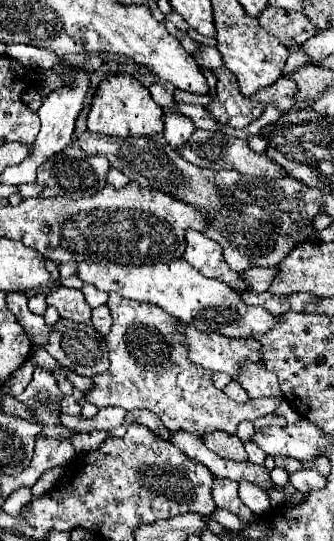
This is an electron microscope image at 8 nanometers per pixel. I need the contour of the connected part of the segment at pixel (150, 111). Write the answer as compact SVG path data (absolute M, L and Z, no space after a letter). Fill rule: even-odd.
M128 74L108 76L94 94L92 108L88 114L88 130L94 134L116 136L116 138L138 136L138 138L152 140L154 136L164 132L164 118L162 116L164 116L162 108L152 100L146 86L142 86L140 82L136 82Z

